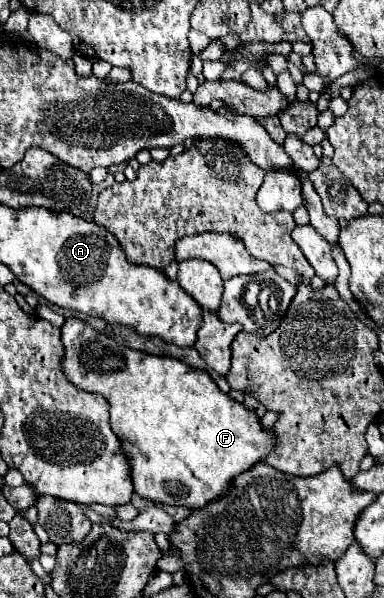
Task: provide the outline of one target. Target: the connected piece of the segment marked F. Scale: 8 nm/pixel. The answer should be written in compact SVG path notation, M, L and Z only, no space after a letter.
M77 317L65 319L61 327L61 341L65 345L63 371L67 379L83 391L101 393L109 401L111 429L121 439L129 455L133 487L143 499L187 509L203 507L215 501L215 497L221 497L239 473L245 473L251 465L265 461L267 431L271 429L261 425L255 409L249 409L223 393L207 371L189 367L177 359L129 349L91 329Z

